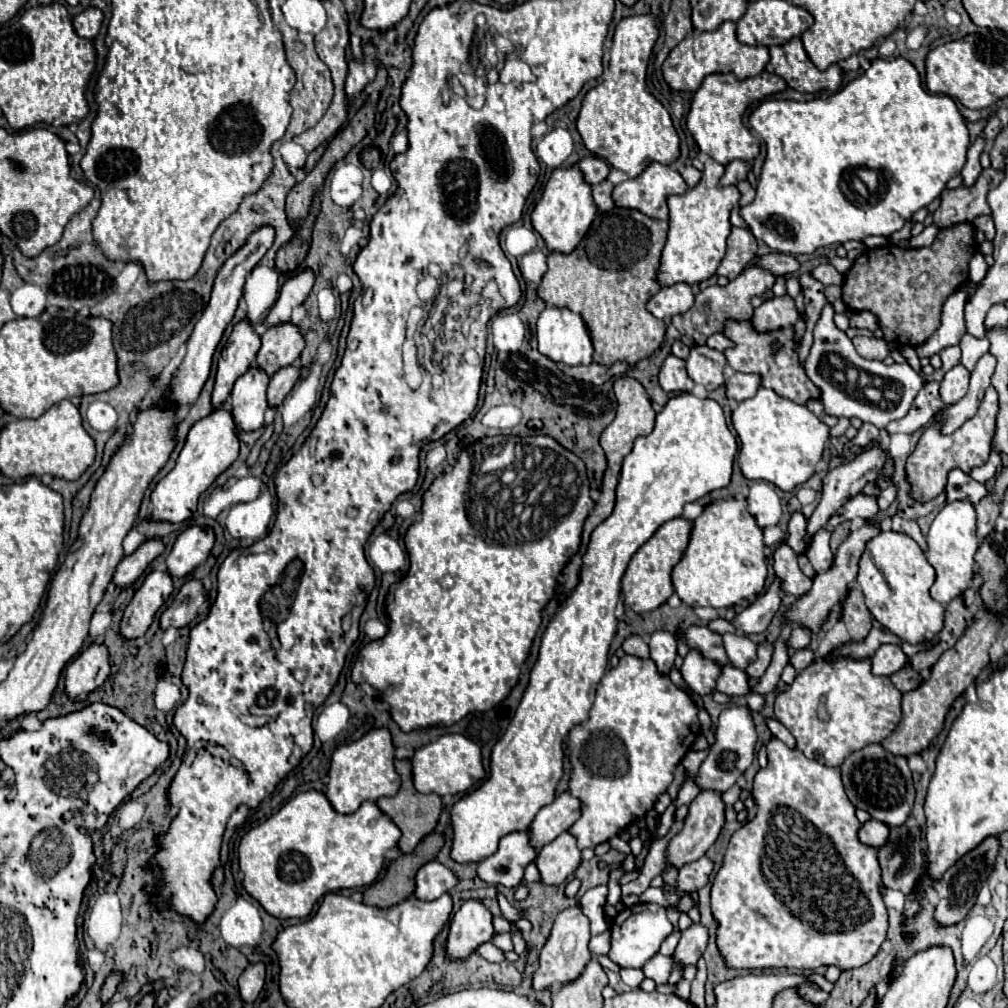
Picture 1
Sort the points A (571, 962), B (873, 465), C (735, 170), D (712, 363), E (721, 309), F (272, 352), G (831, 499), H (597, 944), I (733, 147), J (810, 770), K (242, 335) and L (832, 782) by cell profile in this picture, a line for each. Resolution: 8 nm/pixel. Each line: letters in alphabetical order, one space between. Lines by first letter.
A
B G
C
D
E
F
H
I
J L
K

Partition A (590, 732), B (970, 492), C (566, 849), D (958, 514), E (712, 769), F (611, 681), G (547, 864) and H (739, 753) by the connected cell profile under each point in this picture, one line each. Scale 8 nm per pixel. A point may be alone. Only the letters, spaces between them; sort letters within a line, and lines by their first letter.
A F
B
C G
D
E H

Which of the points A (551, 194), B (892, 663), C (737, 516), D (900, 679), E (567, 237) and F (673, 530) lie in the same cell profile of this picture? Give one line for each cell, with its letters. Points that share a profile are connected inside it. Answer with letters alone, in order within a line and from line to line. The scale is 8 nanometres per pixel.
A E
B
C
D
F

